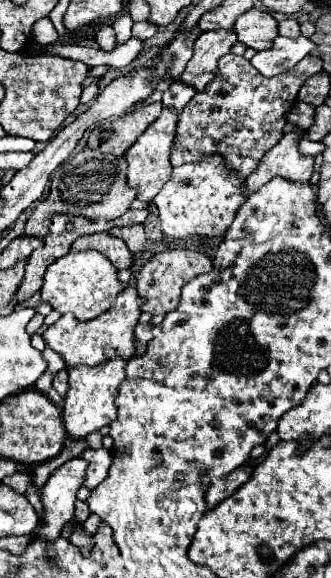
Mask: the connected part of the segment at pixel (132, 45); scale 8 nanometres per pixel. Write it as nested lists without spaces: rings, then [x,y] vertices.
[[[131,37],[125,45],[118,45],[111,51],[111,53],[105,53],[105,65],[111,65],[111,67],[117,67],[117,69],[123,69],[125,65],[129,65],[135,55],[141,51],[141,39],[137,37]]]

